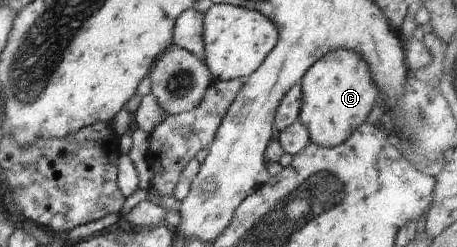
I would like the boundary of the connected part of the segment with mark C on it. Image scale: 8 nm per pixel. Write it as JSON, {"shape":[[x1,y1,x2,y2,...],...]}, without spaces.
{"shape":[[332,49,320,57,300,82,302,104,298,122,306,127,310,142,322,147,344,143,354,129,366,122,378,98,378,87,370,75,368,63,360,53,348,49]]}

